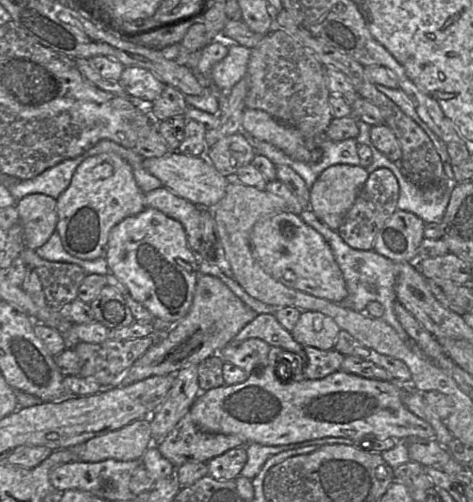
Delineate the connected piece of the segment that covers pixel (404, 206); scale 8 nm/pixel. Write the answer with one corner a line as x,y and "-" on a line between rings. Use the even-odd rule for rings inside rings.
357,120
359,135
357,143
367,145
372,152
372,163
366,168
370,174
379,168
389,169
399,184
397,209
412,212
425,223
441,223
448,206
455,182
437,183
421,187
410,181
402,172
400,164
390,161
372,143
371,127

